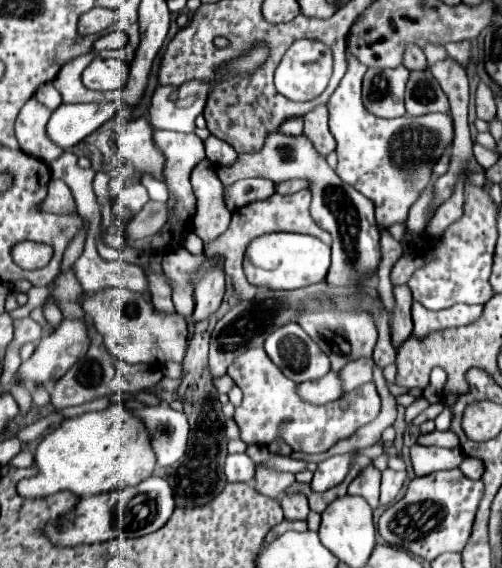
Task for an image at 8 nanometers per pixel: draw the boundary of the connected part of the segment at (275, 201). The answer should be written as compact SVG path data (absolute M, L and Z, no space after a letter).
M303 189L293 193L293 195L271 195L269 199L265 201L255 201L255 203L249 203L241 209L237 209L233 213L233 219L231 219L231 225L229 229L219 235L213 243L205 245L205 253L207 257L219 253L219 255L225 255L225 273L231 275L233 279L233 285L235 289L239 291L239 297L241 299L251 299L255 295L255 287L247 283L245 275L243 275L243 253L245 253L245 247L249 245L251 239L259 237L259 235L265 235L265 233L273 233L273 231L289 231L289 233L307 233L307 235L315 235L319 237L321 241L325 241L325 231L311 219L309 213L309 207L311 203L312 195L308 189Z

